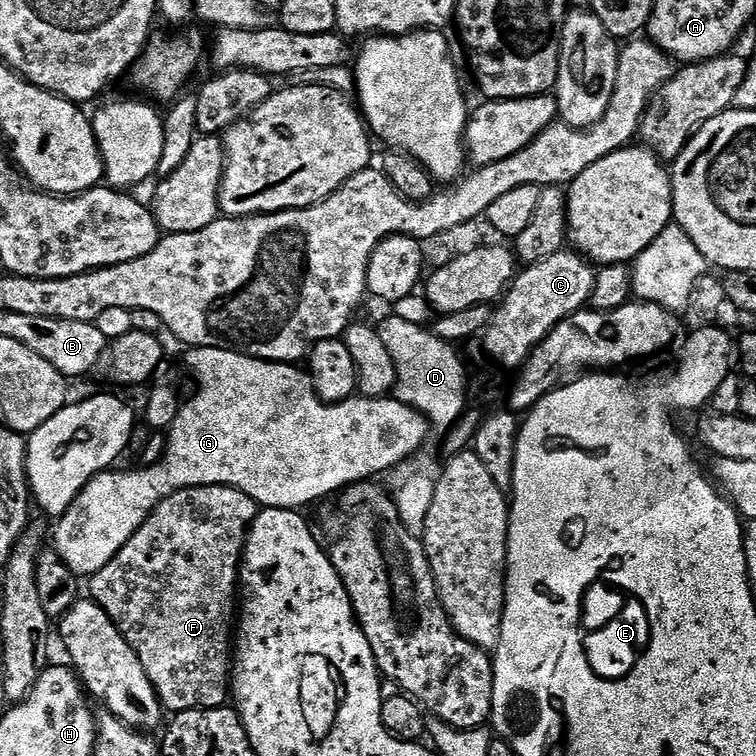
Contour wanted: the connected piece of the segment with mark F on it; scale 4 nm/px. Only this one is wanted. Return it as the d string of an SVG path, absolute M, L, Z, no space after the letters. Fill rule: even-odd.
M211 484L210 486L198 486L197 488L183 488L168 496L160 502L160 505L150 513L142 522L142 526L129 540L122 550L102 570L98 570L90 578L92 584L91 599L96 605L118 626L122 638L130 642L134 654L138 654L138 662L142 662L142 670L150 678L154 690L160 699L160 705L169 713L175 714L194 710L195 708L222 708L230 700L230 673L234 663L234 617L238 612L238 585L240 583L240 565L244 558L244 543L248 540L248 529L256 521L258 505L251 500L242 490L231 488L225 484Z

